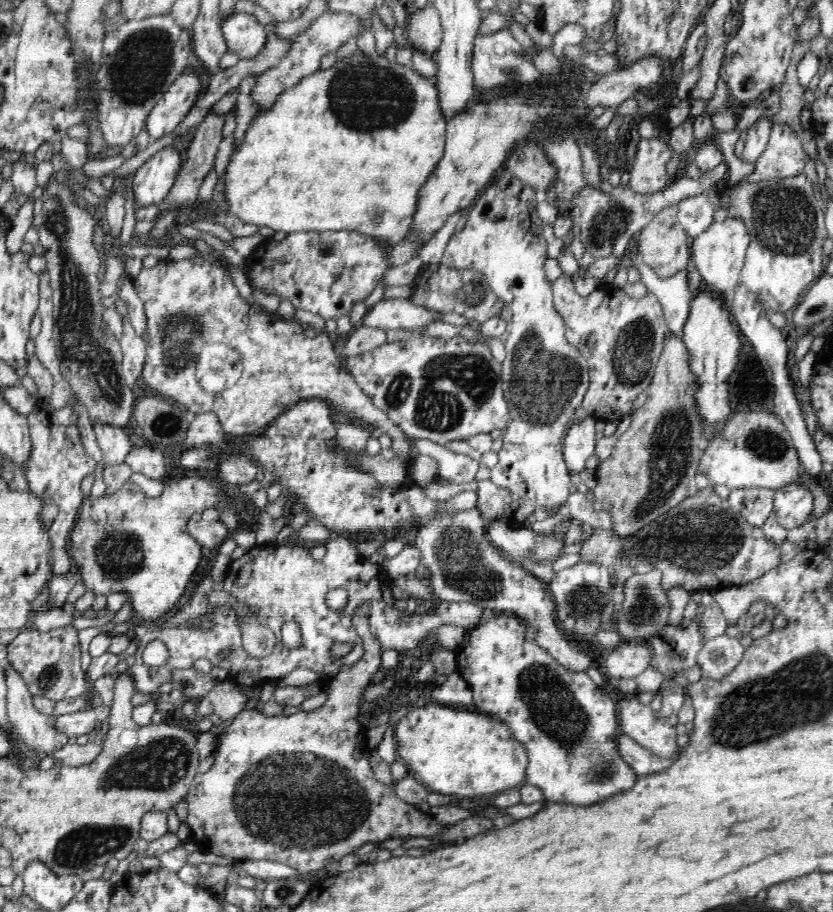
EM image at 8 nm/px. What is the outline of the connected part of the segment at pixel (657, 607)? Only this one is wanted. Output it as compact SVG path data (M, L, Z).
M659 571L632 574L624 582L623 609L619 613L614 612L614 630L618 632L622 642L642 642L644 639L656 635L666 626L670 605L667 591L661 585L662 575Z

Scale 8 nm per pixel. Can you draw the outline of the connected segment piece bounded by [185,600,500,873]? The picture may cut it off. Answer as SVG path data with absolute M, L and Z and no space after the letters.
M369 600L362 602L356 612L354 612L353 623L356 632L361 638L363 638L363 653L362 656L353 664L347 667L343 667L342 670L336 673L336 676L328 683L327 694L328 700L320 708L312 710L311 712L296 712L291 716L265 716L260 708L245 710L247 704L247 698L238 692L236 686L232 684L232 680L226 679L222 682L218 681L217 686L207 695L208 701L214 708L214 714L220 718L224 718L225 725L222 727L223 732L219 734L218 746L213 753L214 762L210 769L204 774L198 774L196 780L190 786L190 790L185 796L185 800L188 803L188 818L187 823L191 830L192 839L202 848L210 853L216 853L216 856L226 856L226 858L234 858L238 860L271 860L274 862L284 863L298 871L299 873L314 872L324 869L326 866L338 862L342 856L346 856L348 853L355 852L360 846L368 844L368 842L380 843L388 838L416 838L416 836L429 836L435 838L434 846L442 845L446 846L448 842L458 842L466 840L466 838L472 838L472 836L478 836L478 834L486 833L487 831L496 828L500 822L486 816L470 816L466 820L460 820L456 824L450 824L450 826L444 826L436 820L426 820L422 812L418 812L418 809L412 804L404 803L395 795L394 784L389 785L379 784L376 788L374 780L372 780L372 772L370 772L371 749L367 744L366 729L358 722L360 703L362 701L363 693L369 686L372 679L372 674L376 674L378 670L382 669L382 649L380 649L380 641L372 635L369 629L369 623L372 621L372 604Z

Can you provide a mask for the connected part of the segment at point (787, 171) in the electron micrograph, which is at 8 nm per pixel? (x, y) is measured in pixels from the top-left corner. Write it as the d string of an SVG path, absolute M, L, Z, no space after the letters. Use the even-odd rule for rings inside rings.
M778 122L771 128L768 144L764 152L757 158L755 169L750 176L745 176L740 183L744 181L764 181L775 178L790 178L795 177L804 172L804 164L806 164L806 152L802 149L802 142L799 134L794 132L788 126L787 122Z

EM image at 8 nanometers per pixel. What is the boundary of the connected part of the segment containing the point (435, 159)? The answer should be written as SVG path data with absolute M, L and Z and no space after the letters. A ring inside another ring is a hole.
M355 52L351 57L340 57L334 66L328 69L320 69L317 73L310 74L302 78L296 86L284 90L278 94L276 102L270 110L262 110L250 122L246 130L244 142L240 142L235 147L225 171L224 177L224 195L229 203L229 214L238 216L242 221L248 224L254 224L256 227L268 227L275 232L282 231L290 233L308 233L308 232L338 232L350 231L364 234L373 240L378 240L388 254L389 268L392 265L391 252L394 246L409 234L411 223L413 222L418 207L418 190L426 184L428 177L432 174L434 166L442 160L445 146L447 122L442 114L442 109L438 104L438 89L435 81L420 75L412 66L398 64L398 61L388 60L380 55L368 56L362 52ZM384 120L394 122L392 128L380 128Z

